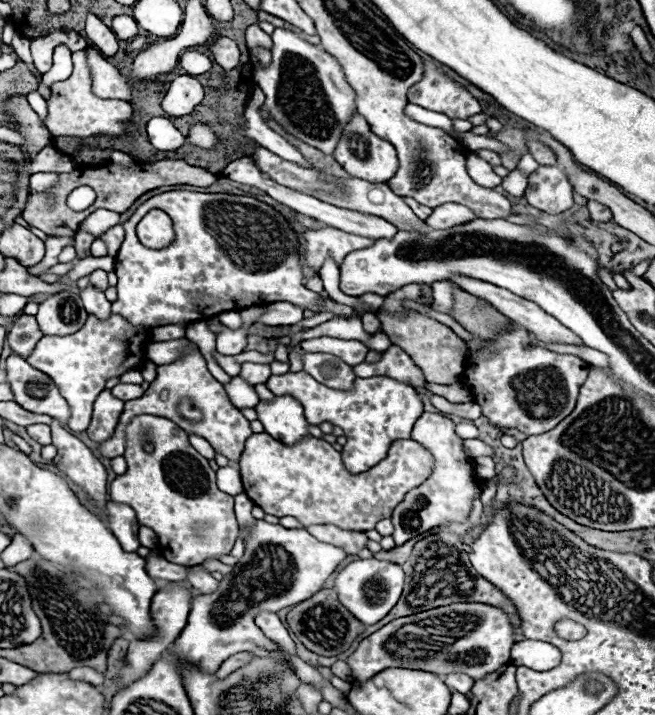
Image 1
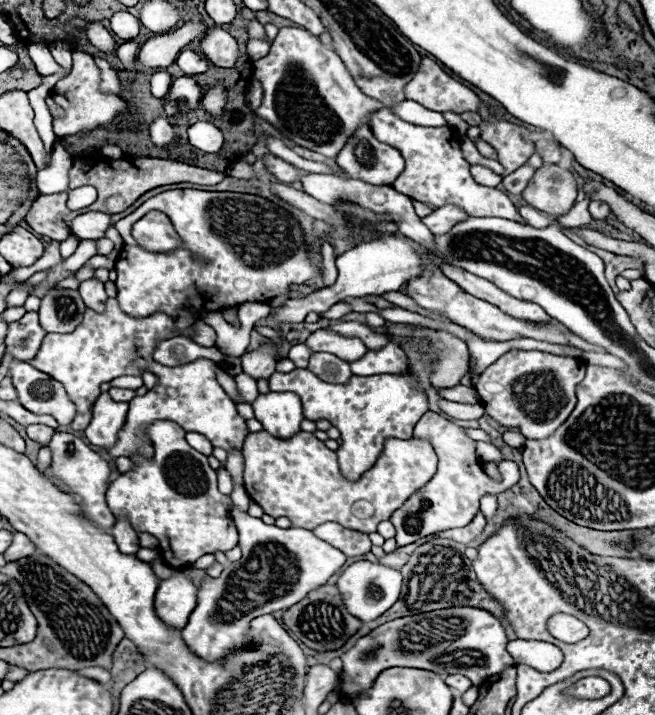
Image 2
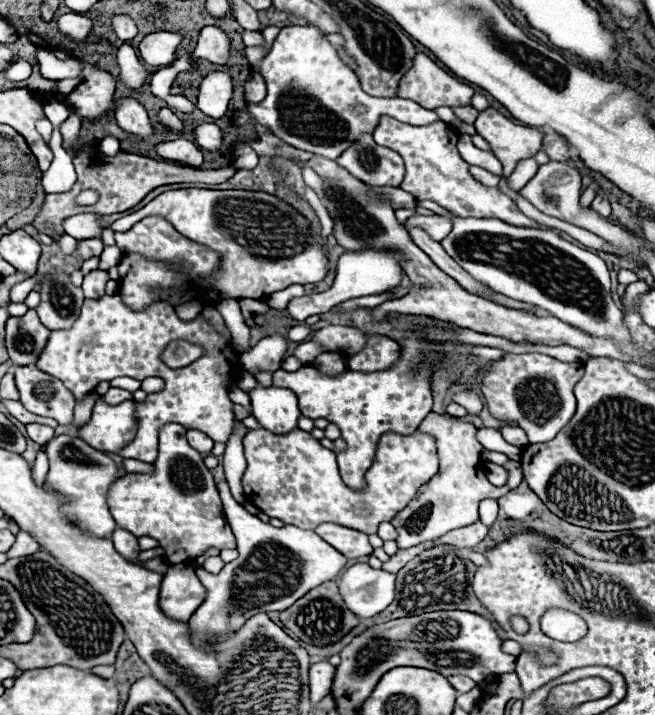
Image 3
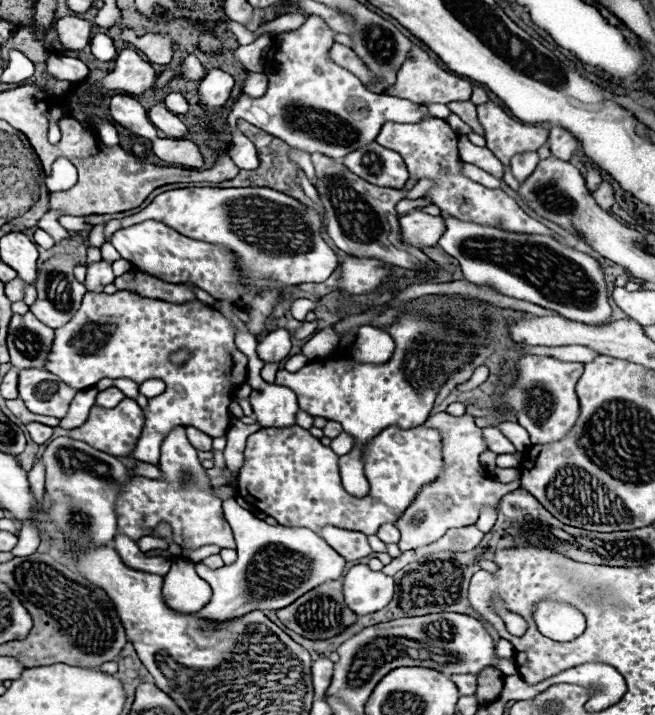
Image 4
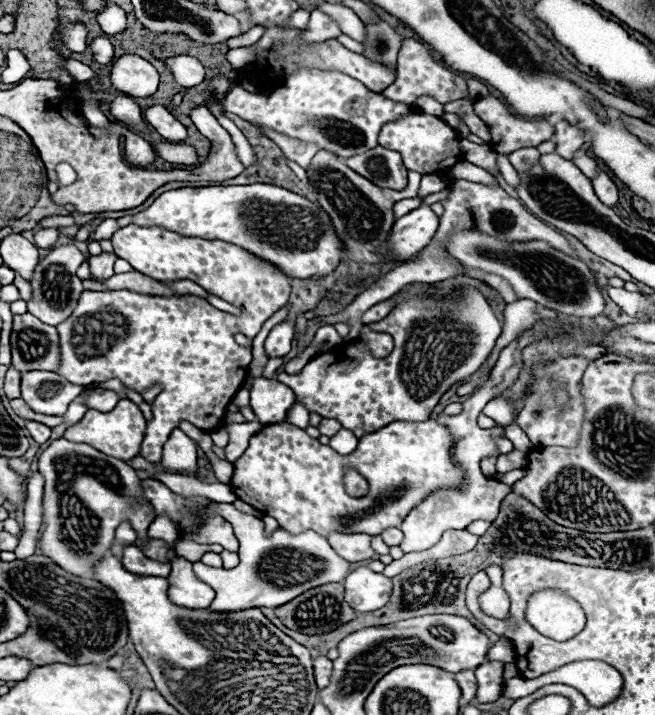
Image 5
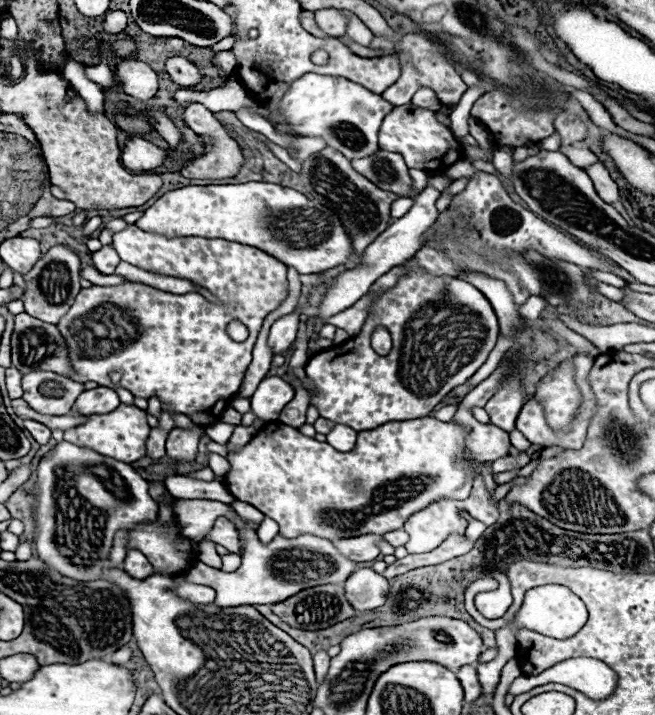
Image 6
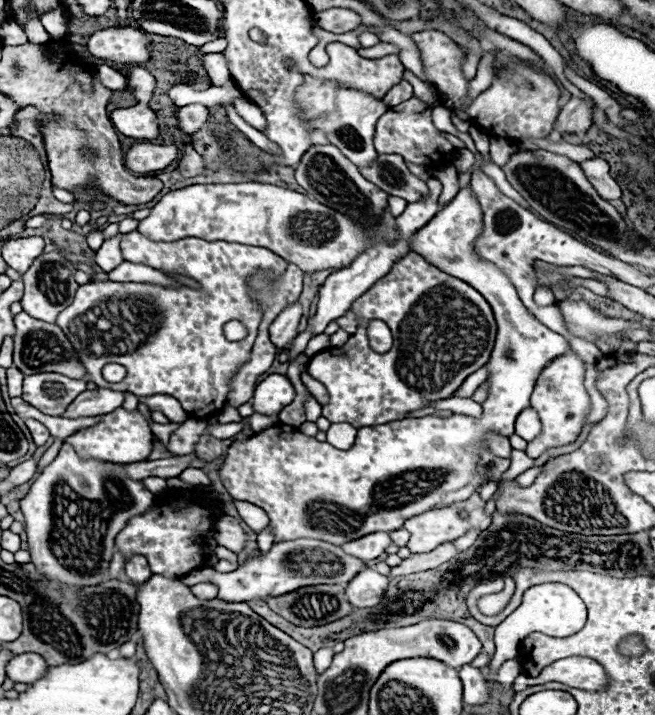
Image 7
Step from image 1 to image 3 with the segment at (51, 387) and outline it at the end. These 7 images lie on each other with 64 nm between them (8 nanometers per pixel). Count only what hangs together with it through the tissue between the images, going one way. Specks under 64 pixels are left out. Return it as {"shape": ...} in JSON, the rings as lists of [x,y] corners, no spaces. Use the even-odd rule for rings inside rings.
{"shape":[[[16,366],[14,378],[20,392],[20,402],[26,410],[38,416],[54,418],[62,426],[72,422],[76,400],[60,380],[36,370],[36,366]]]}

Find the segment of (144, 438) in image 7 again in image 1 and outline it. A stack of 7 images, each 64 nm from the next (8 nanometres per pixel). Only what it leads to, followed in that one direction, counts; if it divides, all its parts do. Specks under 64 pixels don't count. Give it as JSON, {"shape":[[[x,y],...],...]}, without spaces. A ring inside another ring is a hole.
{"shape":[[[104,390],[96,402],[94,402],[94,414],[92,414],[92,422],[88,426],[88,436],[94,442],[104,442],[112,436],[116,424],[118,424],[118,416],[122,414],[124,402],[118,400],[116,396],[112,396],[110,390]]]}

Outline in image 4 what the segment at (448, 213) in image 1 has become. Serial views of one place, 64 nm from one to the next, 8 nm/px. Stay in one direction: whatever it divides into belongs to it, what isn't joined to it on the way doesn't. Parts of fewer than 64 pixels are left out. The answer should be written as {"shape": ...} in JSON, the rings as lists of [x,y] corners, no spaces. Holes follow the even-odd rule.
{"shape":[[[422,210],[402,216],[400,226],[402,226],[404,240],[412,246],[424,246],[424,244],[434,246],[434,244],[438,244],[438,240],[446,232],[444,220],[440,220],[438,216],[424,214]]]}

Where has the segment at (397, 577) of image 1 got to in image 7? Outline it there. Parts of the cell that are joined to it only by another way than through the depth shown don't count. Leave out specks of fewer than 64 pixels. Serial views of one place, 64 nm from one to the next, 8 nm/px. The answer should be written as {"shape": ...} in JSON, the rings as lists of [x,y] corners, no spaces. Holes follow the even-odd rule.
{"shape":[[[360,570],[346,586],[346,596],[354,608],[378,606],[388,588],[388,578],[376,570]]]}

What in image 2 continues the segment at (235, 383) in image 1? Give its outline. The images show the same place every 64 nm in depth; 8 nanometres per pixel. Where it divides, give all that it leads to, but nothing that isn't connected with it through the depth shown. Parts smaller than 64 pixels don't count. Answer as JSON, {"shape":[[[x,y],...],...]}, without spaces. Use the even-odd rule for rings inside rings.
{"shape":[[[238,374],[234,376],[236,380],[236,390],[240,394],[240,400],[246,402],[246,404],[252,404],[252,400],[258,398],[258,390],[256,390],[256,380],[252,380],[250,376],[246,374]]]}

